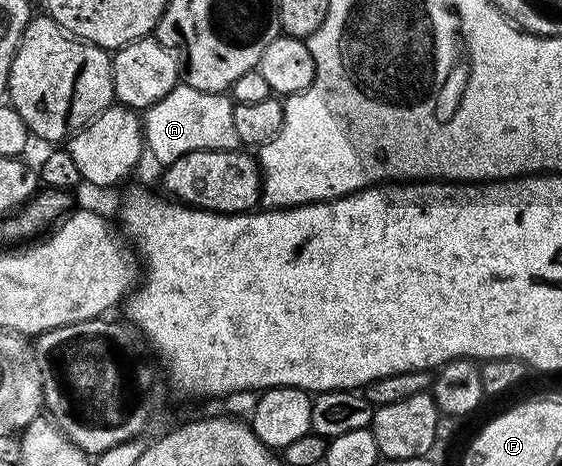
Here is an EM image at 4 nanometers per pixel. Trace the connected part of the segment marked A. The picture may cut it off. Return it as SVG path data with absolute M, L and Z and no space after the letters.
M179 83L164 99L145 110L143 114L143 138L149 156L151 153L160 163L159 166L165 167L174 163L181 155L190 154L192 151L239 148L236 127L233 126L233 110L233 100L227 94L200 92L184 83Z

